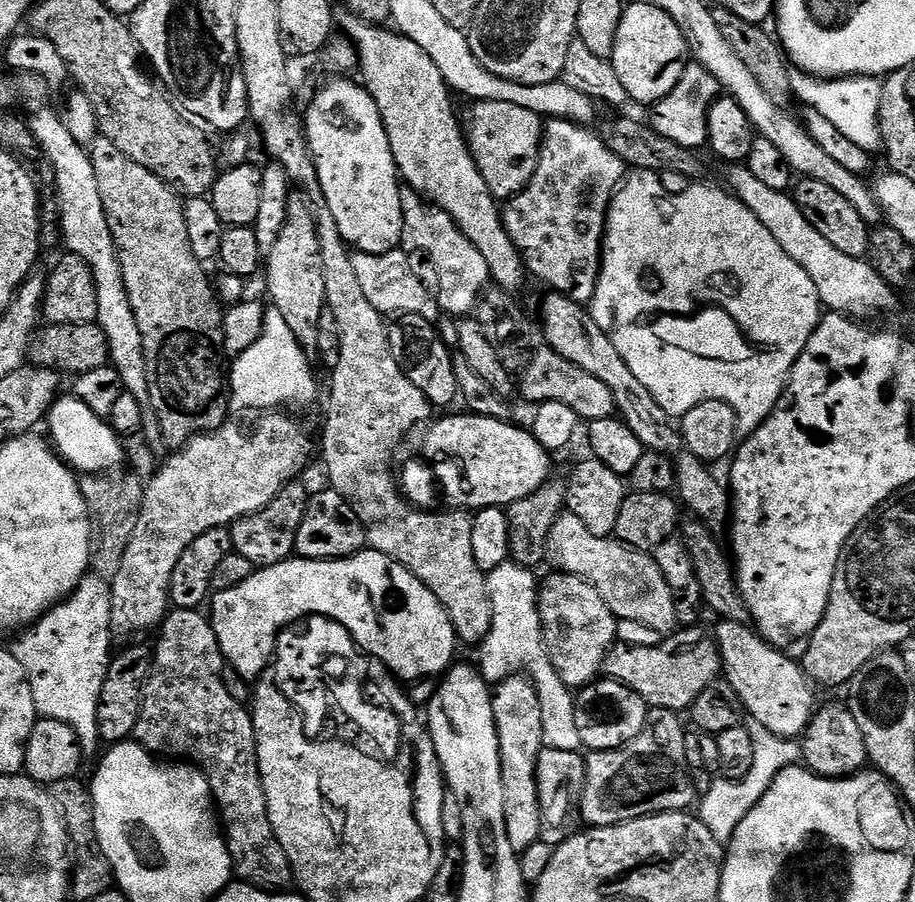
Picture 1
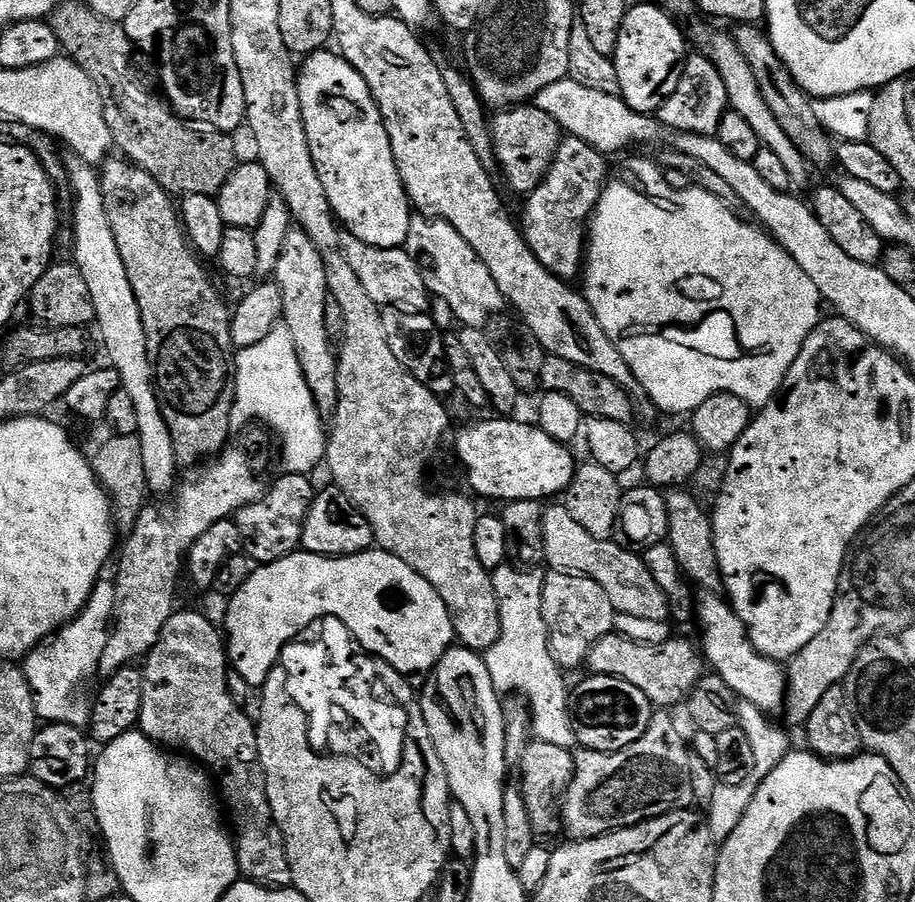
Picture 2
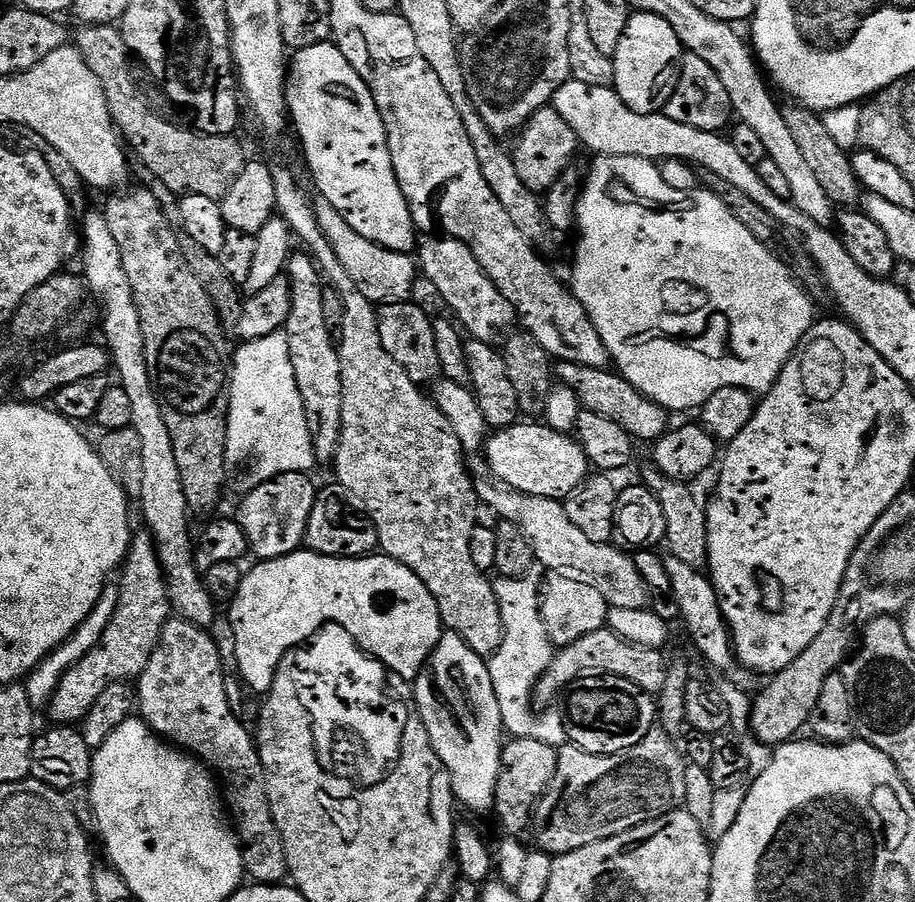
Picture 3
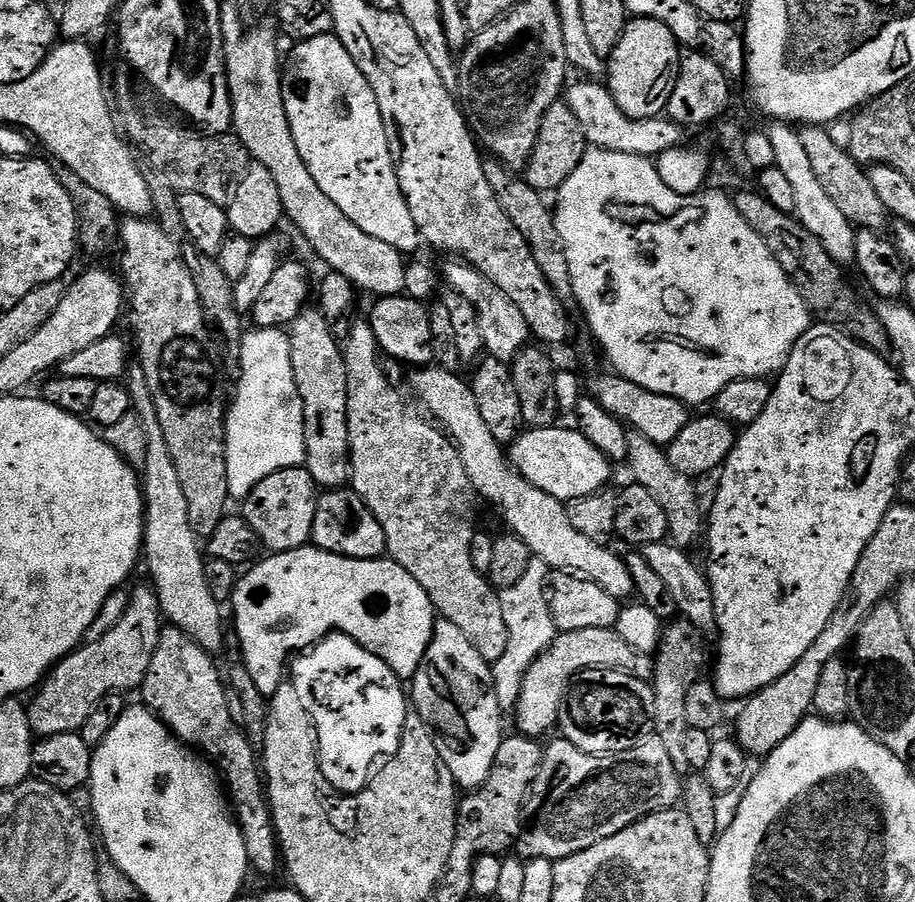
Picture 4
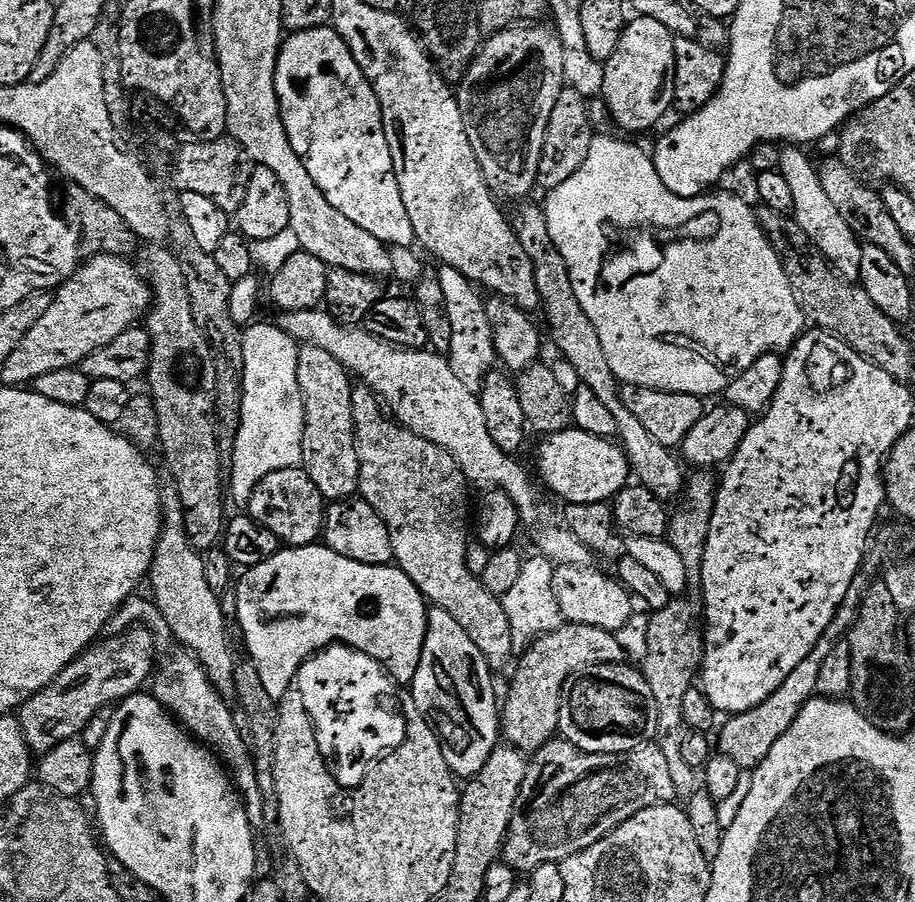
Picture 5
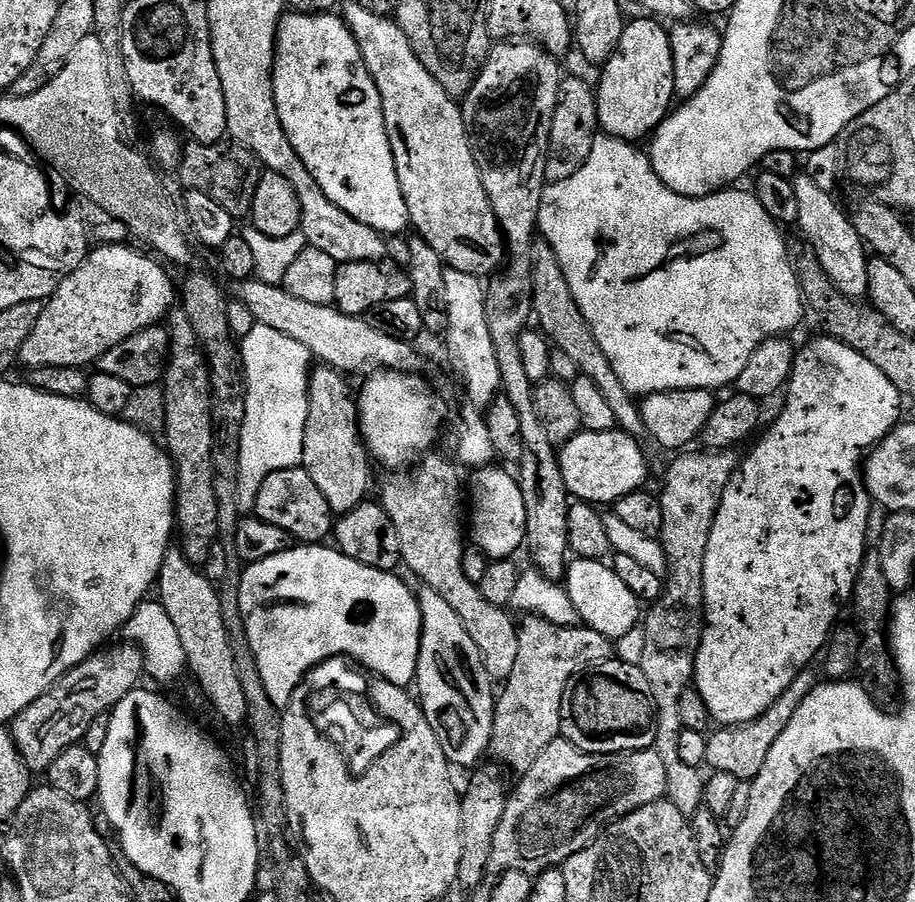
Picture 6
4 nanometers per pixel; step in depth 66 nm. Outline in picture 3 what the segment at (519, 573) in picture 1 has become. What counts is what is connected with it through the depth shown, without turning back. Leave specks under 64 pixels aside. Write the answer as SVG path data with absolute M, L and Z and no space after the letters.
M532 574L522 578L500 576L493 583L498 610L502 610L504 637L502 646L498 646L494 655L487 657L486 663L490 670L490 682L494 682L494 698L498 698L505 733L512 738L534 738L534 742L546 742L546 746L559 750L569 743L565 713L544 710L541 716L536 716L537 709L534 707L536 683L550 666L554 655L554 645L540 609L542 584L534 577Z

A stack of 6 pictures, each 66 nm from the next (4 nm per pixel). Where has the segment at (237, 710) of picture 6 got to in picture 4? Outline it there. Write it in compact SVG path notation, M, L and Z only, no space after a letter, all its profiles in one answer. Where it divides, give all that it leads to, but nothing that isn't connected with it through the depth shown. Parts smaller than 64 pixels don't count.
M138 366L129 367L126 373L126 385L131 396L134 414L142 422L142 426L146 430L146 462L144 463L142 469L142 491L144 493L144 543L142 545L142 560L143 563L148 563L148 572L150 575L152 575L152 581L150 581L150 584L155 591L158 602L160 603L161 617L163 617L163 619L167 621L171 627L182 630L190 638L194 638L194 642L198 642L198 646L202 646L206 651L213 654L219 653L219 648L224 644L224 616L222 613L220 613L223 612L222 606L214 598L214 594L210 594L210 590L208 589L208 585L206 583L206 570L204 569L206 556L202 551L202 540L201 537L197 536L194 526L190 526L190 510L186 506L186 494L184 491L182 491L182 482L178 478L178 470L174 466L174 458L170 454L170 446L166 446L166 434L158 422L158 410L154 410L154 398L150 394L150 386L146 386L144 371Z

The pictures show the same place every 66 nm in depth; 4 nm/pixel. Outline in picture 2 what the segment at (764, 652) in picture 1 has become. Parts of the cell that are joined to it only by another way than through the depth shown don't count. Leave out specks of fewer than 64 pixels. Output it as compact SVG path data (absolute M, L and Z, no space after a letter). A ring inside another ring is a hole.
M701 591L696 605L696 620L700 624L702 655L707 667L734 690L740 699L758 706L769 714L779 713L784 706L788 690L788 678L781 661L766 658L754 646L748 637L748 628L738 618L727 599L718 592ZM704 643L704 644L703 644Z

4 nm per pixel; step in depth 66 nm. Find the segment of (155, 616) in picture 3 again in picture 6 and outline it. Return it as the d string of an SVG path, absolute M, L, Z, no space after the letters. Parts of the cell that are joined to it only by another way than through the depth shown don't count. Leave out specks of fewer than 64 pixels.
M119 643L101 648L74 666L54 687L30 702L30 706L26 706L26 710L22 710L22 714L12 721L12 741L16 743L18 754L22 762L26 762L29 772L47 773L50 762L54 762L62 750L83 741L94 718L111 713L116 704L126 698L126 694L136 691L145 675L144 656L135 644Z

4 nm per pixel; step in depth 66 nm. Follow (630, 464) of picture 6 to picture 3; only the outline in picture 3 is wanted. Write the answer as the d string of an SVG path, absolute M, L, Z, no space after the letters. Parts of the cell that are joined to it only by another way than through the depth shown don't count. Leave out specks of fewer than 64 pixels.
M517 422L509 426L508 428L502 428L493 431L486 440L486 453L488 452L488 468L493 477L497 480L501 480L506 486L510 486L514 490L518 490L522 494L530 494L531 496L541 496L542 498L550 498L551 500L559 500L561 502L568 499L570 494L574 494L584 484L584 481L588 479L590 475L590 465L586 454L582 450L580 441L573 438L571 435L563 432L556 432L554 429L549 428L547 424L543 422Z

